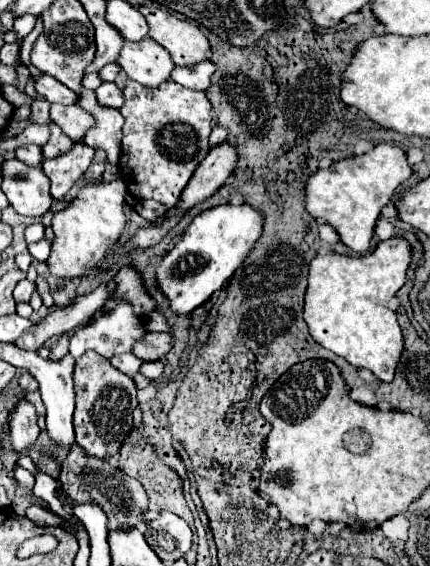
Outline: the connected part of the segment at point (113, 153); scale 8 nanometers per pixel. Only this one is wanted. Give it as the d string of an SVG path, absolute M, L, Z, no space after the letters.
M84 89L80 93L80 107L90 111L98 121L98 129L90 131L86 135L84 143L88 143L94 149L106 151L108 163L118 165L120 141L122 141L122 125L124 125L124 117L122 117L120 109L100 107L94 91L88 91L88 89Z

